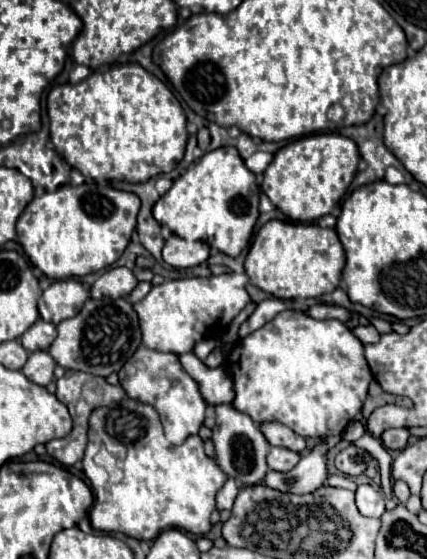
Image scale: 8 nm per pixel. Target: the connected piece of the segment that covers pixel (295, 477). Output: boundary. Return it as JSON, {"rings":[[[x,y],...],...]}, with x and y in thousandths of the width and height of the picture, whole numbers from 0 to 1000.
{"rings":[[[731,805],[726,812],[707,816],[698,834],[670,848],[651,848],[632,841],[618,855],[618,866],[656,877],[656,880],[689,880],[689,884],[717,884],[726,877],[740,877],[763,859],[763,819],[749,805]]]}

